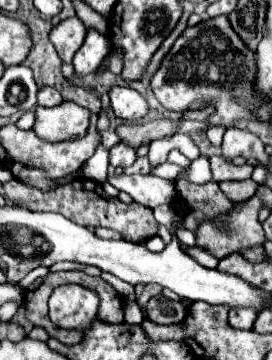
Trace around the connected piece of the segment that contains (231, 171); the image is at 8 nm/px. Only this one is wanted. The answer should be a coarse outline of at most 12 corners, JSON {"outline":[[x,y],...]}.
{"outline":[[211,156],[217,182],[247,180],[253,166],[235,166],[223,156]]}

